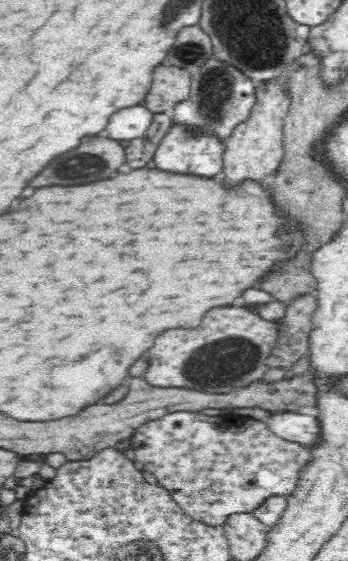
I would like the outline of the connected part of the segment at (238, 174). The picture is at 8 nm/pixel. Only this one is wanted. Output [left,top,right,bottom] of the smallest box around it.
[221,81,288,188]

